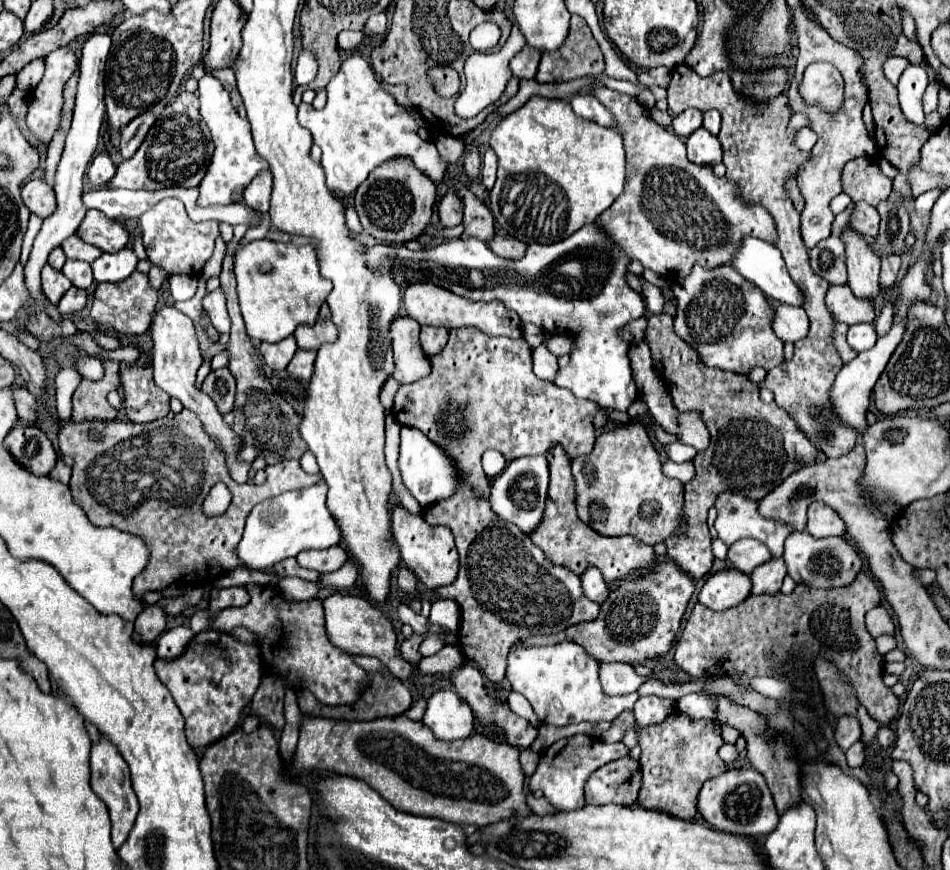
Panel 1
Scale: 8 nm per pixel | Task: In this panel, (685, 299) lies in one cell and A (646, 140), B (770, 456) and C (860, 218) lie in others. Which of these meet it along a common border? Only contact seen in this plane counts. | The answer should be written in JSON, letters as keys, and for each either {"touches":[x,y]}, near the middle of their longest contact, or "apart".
{"A":{"touches":[701,265]},"B":{"touches":[699,356]},"C":"apart"}

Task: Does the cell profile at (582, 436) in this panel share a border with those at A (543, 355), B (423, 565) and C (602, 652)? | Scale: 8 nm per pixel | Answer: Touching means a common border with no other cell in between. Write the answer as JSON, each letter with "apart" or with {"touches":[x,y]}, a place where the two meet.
{"A":{"touches":[533,370]},"B":{"touches":[454,544]},"C":{"touches":[585,621]}}

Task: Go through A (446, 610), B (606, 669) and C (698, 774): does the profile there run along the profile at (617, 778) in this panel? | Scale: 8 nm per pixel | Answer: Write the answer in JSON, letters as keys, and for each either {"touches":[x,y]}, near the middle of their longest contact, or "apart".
{"A":"apart","B":"apart","C":{"touches":[641,781]}}

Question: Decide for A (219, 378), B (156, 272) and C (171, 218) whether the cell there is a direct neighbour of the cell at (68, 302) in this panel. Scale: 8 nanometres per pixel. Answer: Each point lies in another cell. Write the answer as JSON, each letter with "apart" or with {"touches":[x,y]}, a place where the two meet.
{"A":"apart","B":"apart","C":"apart"}

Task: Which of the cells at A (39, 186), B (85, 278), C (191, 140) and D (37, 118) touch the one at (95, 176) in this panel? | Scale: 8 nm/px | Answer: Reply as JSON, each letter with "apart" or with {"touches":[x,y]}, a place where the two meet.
{"A":"apart","B":"apart","C":{"touches":[111,178]},"D":"apart"}

